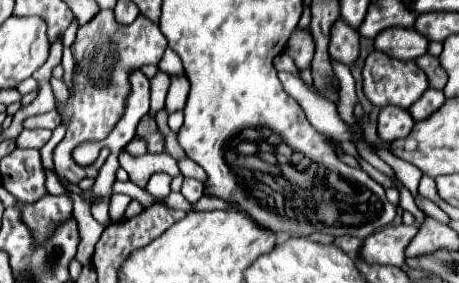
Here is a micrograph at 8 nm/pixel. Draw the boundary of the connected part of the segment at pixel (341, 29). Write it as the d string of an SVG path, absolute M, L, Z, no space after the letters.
M337 21L337 25L333 25L329 53L335 61L347 67L353 65L359 57L359 33L355 29L349 29L349 25L343 21Z

